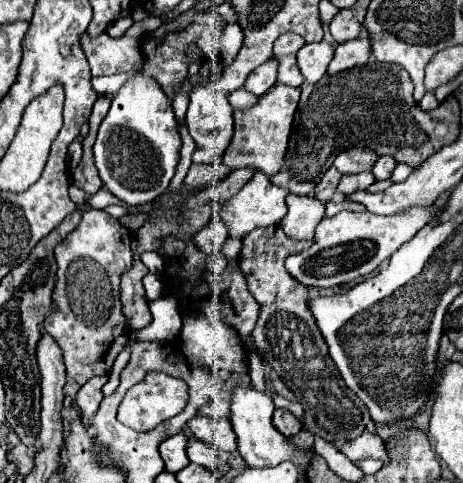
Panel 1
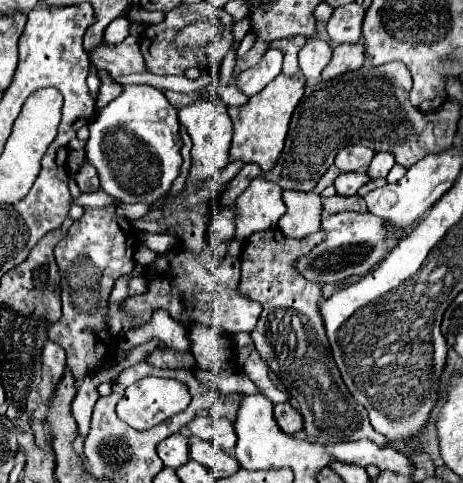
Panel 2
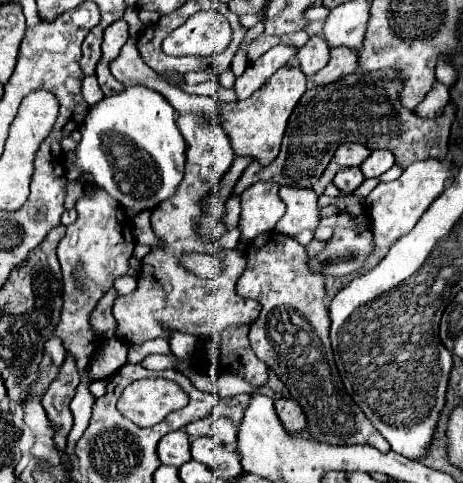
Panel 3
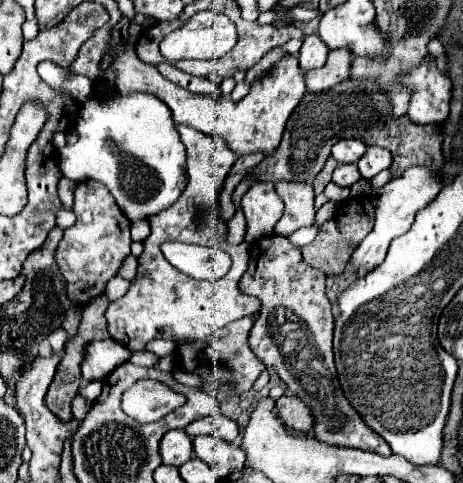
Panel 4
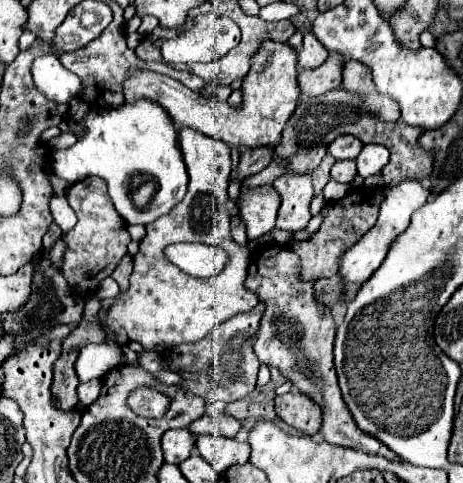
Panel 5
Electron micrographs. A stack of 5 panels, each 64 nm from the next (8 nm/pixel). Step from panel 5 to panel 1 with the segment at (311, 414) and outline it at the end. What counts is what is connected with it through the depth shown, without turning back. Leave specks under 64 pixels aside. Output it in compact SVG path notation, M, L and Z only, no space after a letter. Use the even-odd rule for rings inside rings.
M276 408L274 412L274 426L286 438L292 438L302 430L302 422L296 416L292 416L288 410L282 410L282 408Z

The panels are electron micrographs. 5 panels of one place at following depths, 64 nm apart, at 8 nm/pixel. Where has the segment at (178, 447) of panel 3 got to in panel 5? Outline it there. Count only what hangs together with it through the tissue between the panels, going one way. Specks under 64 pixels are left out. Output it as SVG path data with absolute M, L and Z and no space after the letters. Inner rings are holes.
M168 430L162 436L164 462L168 462L168 464L184 462L186 458L190 458L194 444L196 444L196 440L188 430Z

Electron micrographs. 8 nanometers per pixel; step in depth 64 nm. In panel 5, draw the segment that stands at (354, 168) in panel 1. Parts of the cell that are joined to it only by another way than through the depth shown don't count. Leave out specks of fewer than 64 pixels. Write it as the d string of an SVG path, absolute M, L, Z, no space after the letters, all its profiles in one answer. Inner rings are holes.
M340 136L328 146L328 152L336 160L356 160L356 156L360 154L362 146L364 144L356 136Z

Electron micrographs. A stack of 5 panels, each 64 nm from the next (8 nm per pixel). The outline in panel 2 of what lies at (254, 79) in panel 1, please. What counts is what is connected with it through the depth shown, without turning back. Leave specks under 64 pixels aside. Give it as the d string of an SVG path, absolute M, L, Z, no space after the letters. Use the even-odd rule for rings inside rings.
M272 48L254 68L250 68L238 76L238 88L248 97L264 90L264 86L268 86L280 74L282 58L284 58L284 54L280 50Z

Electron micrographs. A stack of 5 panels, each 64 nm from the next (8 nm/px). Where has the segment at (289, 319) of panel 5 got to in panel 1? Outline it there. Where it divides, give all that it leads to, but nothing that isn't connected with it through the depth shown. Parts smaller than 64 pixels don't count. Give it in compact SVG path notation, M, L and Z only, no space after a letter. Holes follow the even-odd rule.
M280 226L256 228L243 239L240 264L242 260L246 262L248 289L260 304L252 338L264 362L278 372L282 382L304 406L304 430L318 434L324 440L346 442L354 440L362 432L376 432L376 428L366 404L346 388L336 366L332 364L328 346L324 344L324 338L308 310L308 288L298 284L284 268L286 256L308 248L308 244L310 242L288 238Z

